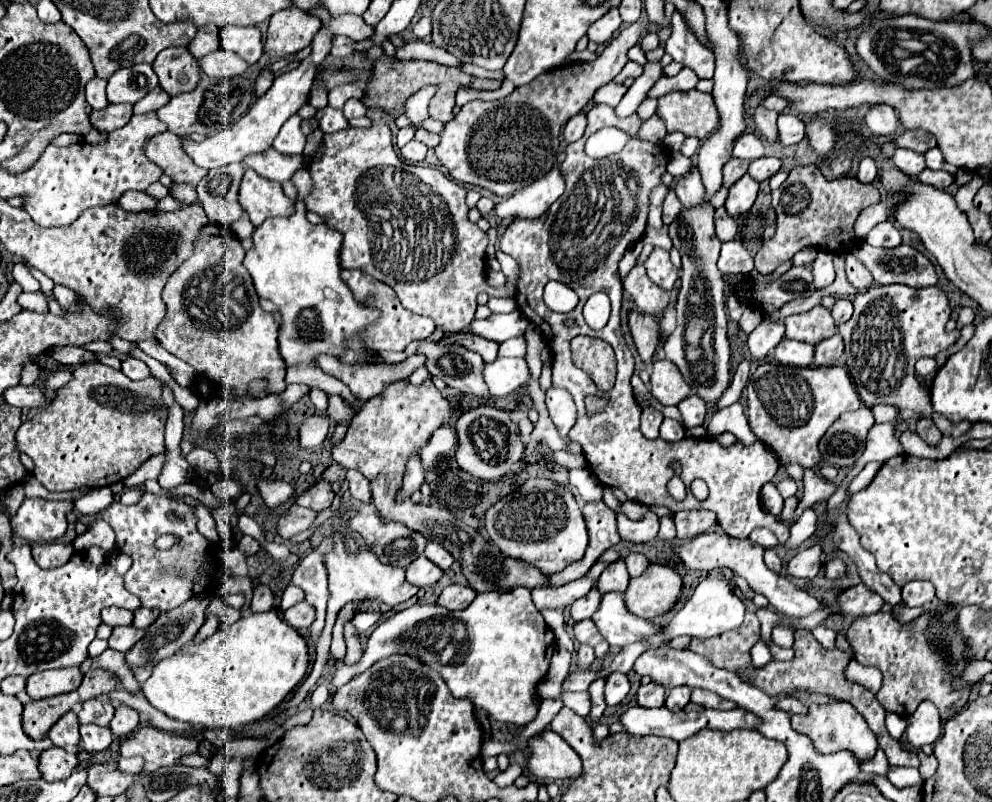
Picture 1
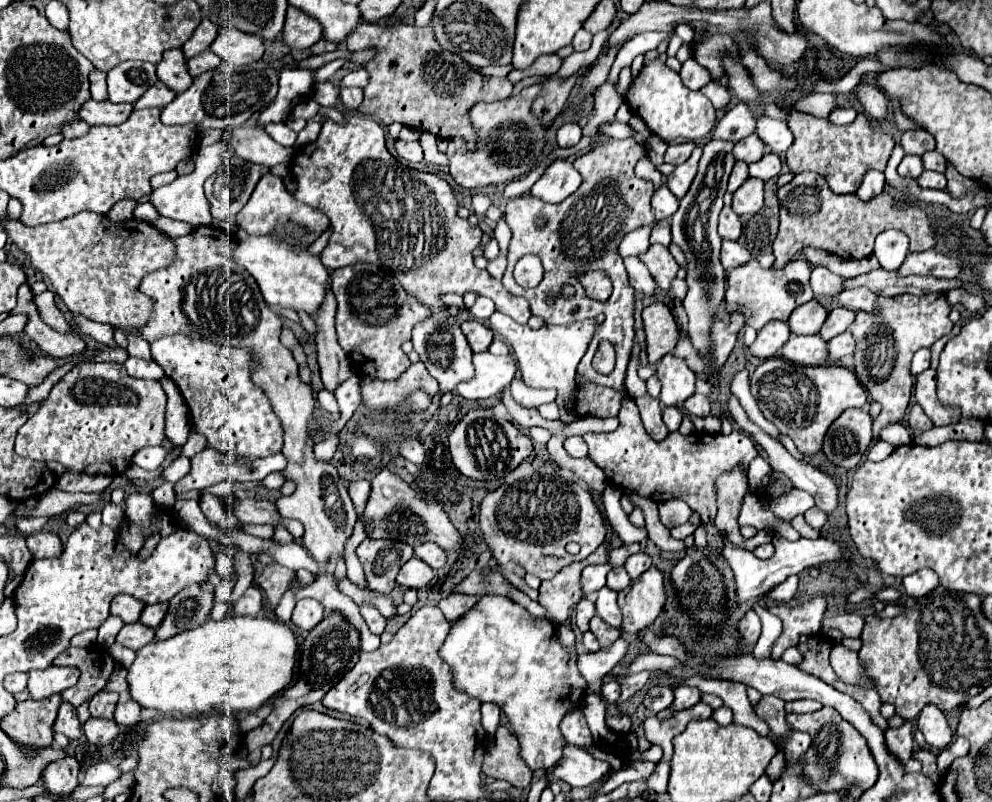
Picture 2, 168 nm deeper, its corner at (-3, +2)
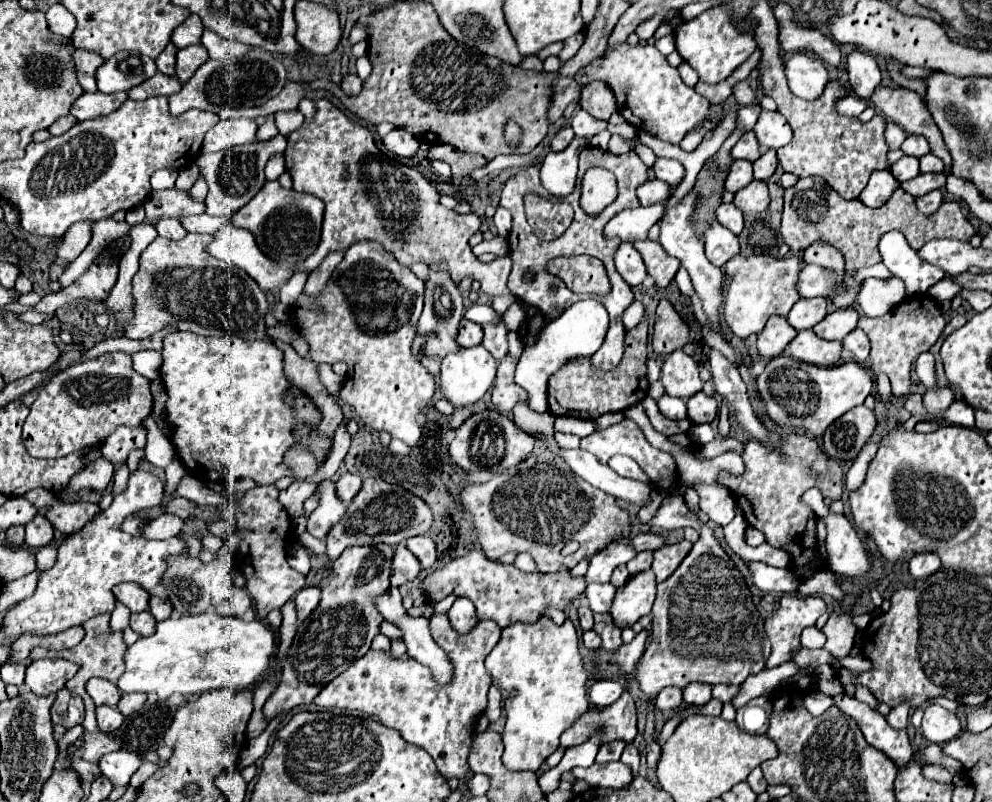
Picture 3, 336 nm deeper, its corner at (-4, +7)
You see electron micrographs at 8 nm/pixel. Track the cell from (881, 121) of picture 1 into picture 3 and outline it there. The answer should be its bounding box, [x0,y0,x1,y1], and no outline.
[846,50,880,98]

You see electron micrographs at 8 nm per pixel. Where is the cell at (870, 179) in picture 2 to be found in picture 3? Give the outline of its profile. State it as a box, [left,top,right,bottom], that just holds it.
[860,170,900,208]

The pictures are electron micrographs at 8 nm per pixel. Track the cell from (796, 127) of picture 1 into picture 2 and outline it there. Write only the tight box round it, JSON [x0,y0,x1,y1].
[755,115,793,153]

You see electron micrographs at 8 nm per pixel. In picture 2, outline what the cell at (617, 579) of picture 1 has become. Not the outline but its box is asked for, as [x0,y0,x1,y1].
[607,567,631,591]

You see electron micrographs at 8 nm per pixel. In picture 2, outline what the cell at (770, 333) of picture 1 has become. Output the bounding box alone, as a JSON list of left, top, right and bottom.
[749,321,789,359]

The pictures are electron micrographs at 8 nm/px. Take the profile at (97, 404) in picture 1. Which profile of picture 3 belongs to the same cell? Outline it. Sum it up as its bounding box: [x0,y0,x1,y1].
[24,352,152,458]

